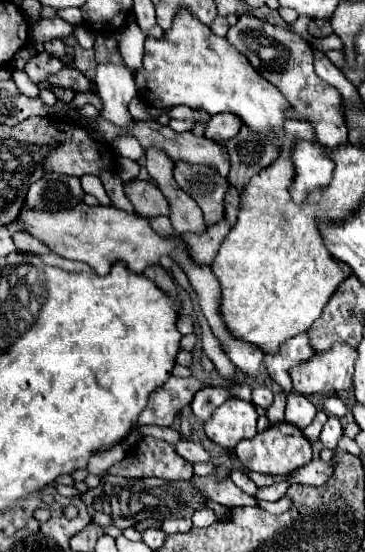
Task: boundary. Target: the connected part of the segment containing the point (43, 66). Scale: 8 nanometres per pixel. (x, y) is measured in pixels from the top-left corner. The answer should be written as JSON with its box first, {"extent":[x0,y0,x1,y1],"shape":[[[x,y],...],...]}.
{"extent":[25,52,63,86],"shape":[[[41,52],[41,54],[35,54],[27,64],[25,64],[25,72],[29,74],[29,78],[35,82],[35,84],[41,84],[41,86],[47,86],[47,76],[51,76],[53,72],[61,70],[63,64],[57,56],[49,54],[49,52]]]}

